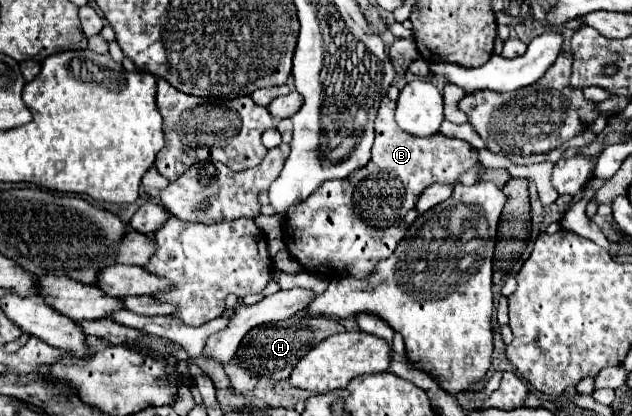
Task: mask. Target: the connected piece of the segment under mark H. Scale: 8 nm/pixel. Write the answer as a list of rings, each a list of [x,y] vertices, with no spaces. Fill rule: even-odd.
[[[295,315],[281,323],[259,325],[243,337],[243,341],[235,353],[235,361],[237,361],[237,365],[241,365],[243,369],[247,369],[253,375],[267,377],[269,381],[281,381],[281,379],[289,377],[291,369],[311,347],[315,347],[325,337],[341,333],[341,331],[345,331],[343,325],[339,321],[335,321],[333,317],[327,319],[327,317],[309,317],[309,315]]]

